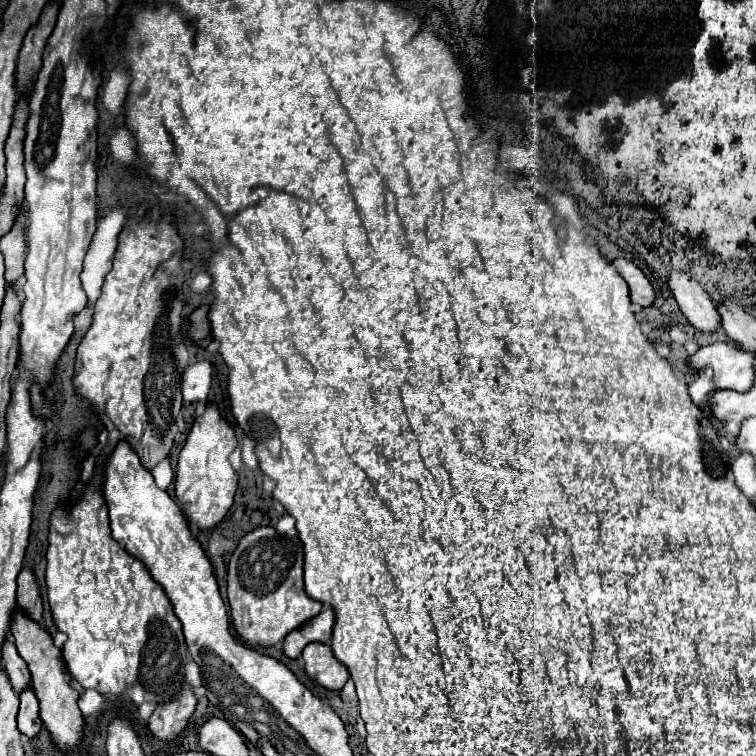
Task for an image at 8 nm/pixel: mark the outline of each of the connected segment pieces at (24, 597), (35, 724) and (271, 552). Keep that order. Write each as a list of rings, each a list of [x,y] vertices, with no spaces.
[[[22,568],[18,574],[18,604],[20,608],[38,624],[42,622],[42,596],[36,582],[36,576],[30,568]]]
[[[28,686],[26,692],[20,694],[20,712],[18,712],[18,730],[26,736],[36,736],[42,728],[42,720],[38,714],[38,700]]]
[[[258,526],[252,532],[248,532],[236,546],[236,550],[230,556],[228,564],[228,602],[232,612],[232,622],[238,638],[248,646],[274,646],[276,642],[284,640],[286,634],[290,634],[294,628],[308,622],[312,616],[320,614],[322,604],[308,598],[304,592],[302,582],[302,544],[298,538],[284,538],[276,532],[272,526]]]

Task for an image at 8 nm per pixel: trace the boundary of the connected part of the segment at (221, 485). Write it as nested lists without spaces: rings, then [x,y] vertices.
[[[208,402],[194,420],[176,468],[176,498],[180,506],[188,506],[186,516],[194,532],[212,528],[222,522],[228,508],[232,506],[238,488],[238,476],[230,464],[230,454],[234,448],[234,428],[226,420],[222,420],[218,406],[214,402]]]

